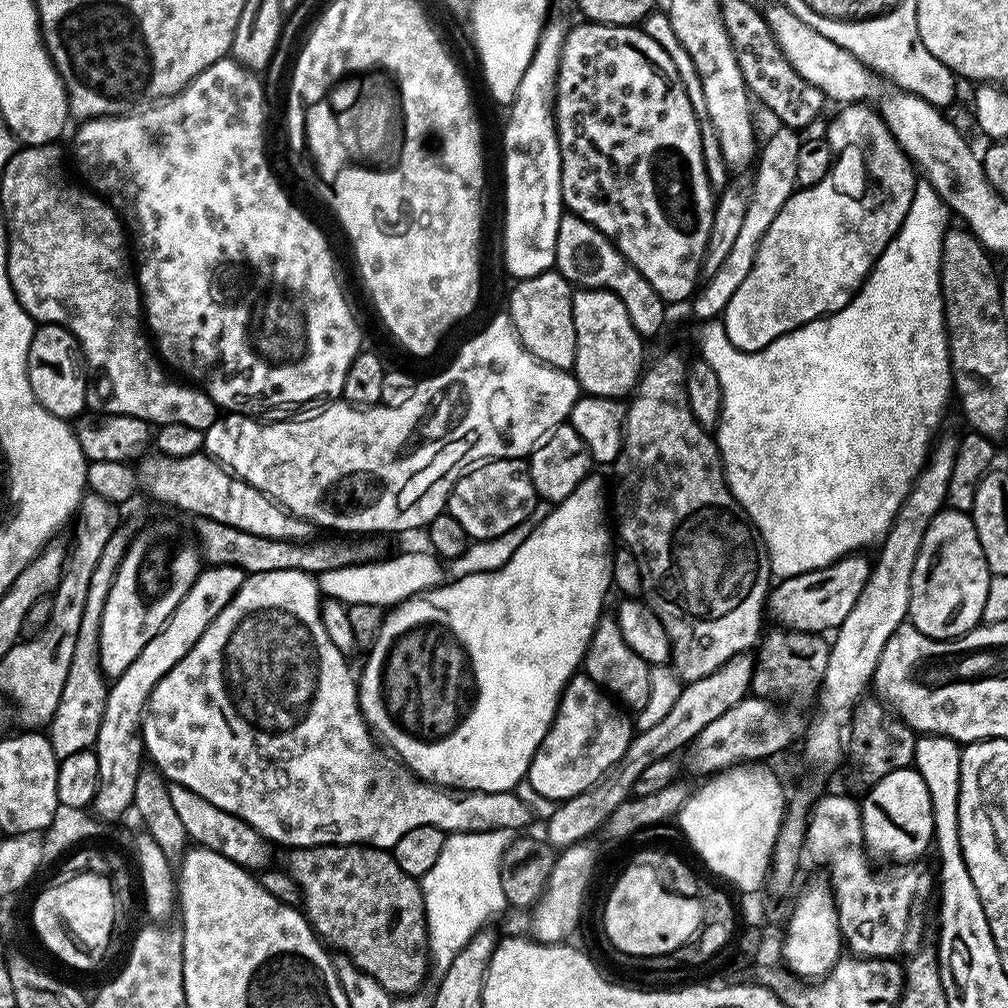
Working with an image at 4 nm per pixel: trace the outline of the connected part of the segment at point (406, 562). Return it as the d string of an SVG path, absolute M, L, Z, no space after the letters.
M431 551L400 552L389 560L369 559L367 562L347 564L338 570L326 570L322 573L322 592L325 597L340 600L342 603L365 604L378 606L385 610L428 592L431 588L438 588L446 580L446 568L439 556Z

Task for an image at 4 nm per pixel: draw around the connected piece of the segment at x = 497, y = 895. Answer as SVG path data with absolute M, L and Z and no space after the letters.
M490 829L485 832L454 832L445 835L444 845L442 846L442 854L438 854L438 862L434 862L434 866L430 866L430 870L426 870L424 876L419 877L420 889L422 890L422 898L424 899L424 927L428 930L428 959L430 968L433 973L442 974L450 966L450 962L454 962L454 958L458 958L459 952L464 949L466 942L470 942L470 938L474 938L474 934L485 931L489 927L488 924L495 916L500 916L504 912L504 908L509 907L506 894L502 894L502 880L500 878L500 863L504 857L504 852L514 839L514 832L510 829Z

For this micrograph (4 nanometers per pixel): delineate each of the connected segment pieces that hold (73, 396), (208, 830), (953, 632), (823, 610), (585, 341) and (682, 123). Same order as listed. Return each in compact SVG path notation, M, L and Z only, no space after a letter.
M40 324L28 350L28 377L34 398L59 420L75 421L84 403L90 400L90 380L84 377L86 361L84 351L70 330L60 324Z
M168 784L171 808L177 811L182 826L185 827L189 839L197 846L214 850L222 854L236 865L252 872L267 869L271 863L273 847L271 843L258 834L249 824L242 822L228 811L218 810L213 803L206 802L201 795L194 794L181 784Z
M953 508L941 510L934 522L930 522L930 530L926 530L922 538L922 550L918 550L918 558L914 562L907 619L915 628L922 630L922 634L935 640L954 640L965 636L983 621L983 607L992 577L992 573L988 571L986 554L982 554L982 542L978 542L978 530L974 530L971 515Z
M867 555L845 556L843 560L835 560L825 568L786 576L773 583L766 601L767 615L772 615L777 625L792 628L795 632L831 633L842 622L846 622L846 614L854 610L854 602L858 602L858 597L870 578L872 564L864 556Z
M582 288L572 293L576 353L571 371L580 383L581 393L611 400L627 397L639 384L646 367L645 341L634 330L626 306L604 288Z
M573 23L568 29L568 37L562 46L562 58L556 79L554 111L556 113L556 133L562 154L564 207L571 215L590 222L590 226L594 226L599 232L606 234L606 238L612 241L617 250L635 266L638 274L642 274L642 278L646 278L646 282L650 282L650 286L654 286L654 290L658 290L665 305L680 304L684 299L687 301L701 283L700 263L706 254L706 242L710 238L710 226L714 222L714 210L718 199L717 193L715 191L712 193L712 184L708 181L710 173L704 164L702 134L700 133L701 117L696 114L686 90L683 89L683 80L679 77L670 54L654 38L647 36L643 27L579 23Z

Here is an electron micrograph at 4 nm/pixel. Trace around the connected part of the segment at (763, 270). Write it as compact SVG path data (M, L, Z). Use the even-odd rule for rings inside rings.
M865 103L846 104L839 111L840 113L833 120L827 121L826 124L826 128L832 131L832 139L827 142L828 144L836 144L836 152L840 152L840 164L836 164L836 172L832 172L832 176L822 178L824 184L818 182L809 188L800 188L794 191L778 212L778 216L774 218L774 222L770 223L770 228L766 230L765 236L762 237L761 242L763 242L764 248L761 246L757 248L760 260L754 258L753 264L760 264L760 304L849 304L861 284L872 273L872 267L882 254L882 250L886 250L886 246L892 241L894 234L902 226L902 222L910 210L910 202L914 198L914 190L918 186L918 172L907 153L892 137L879 112L875 107Z

